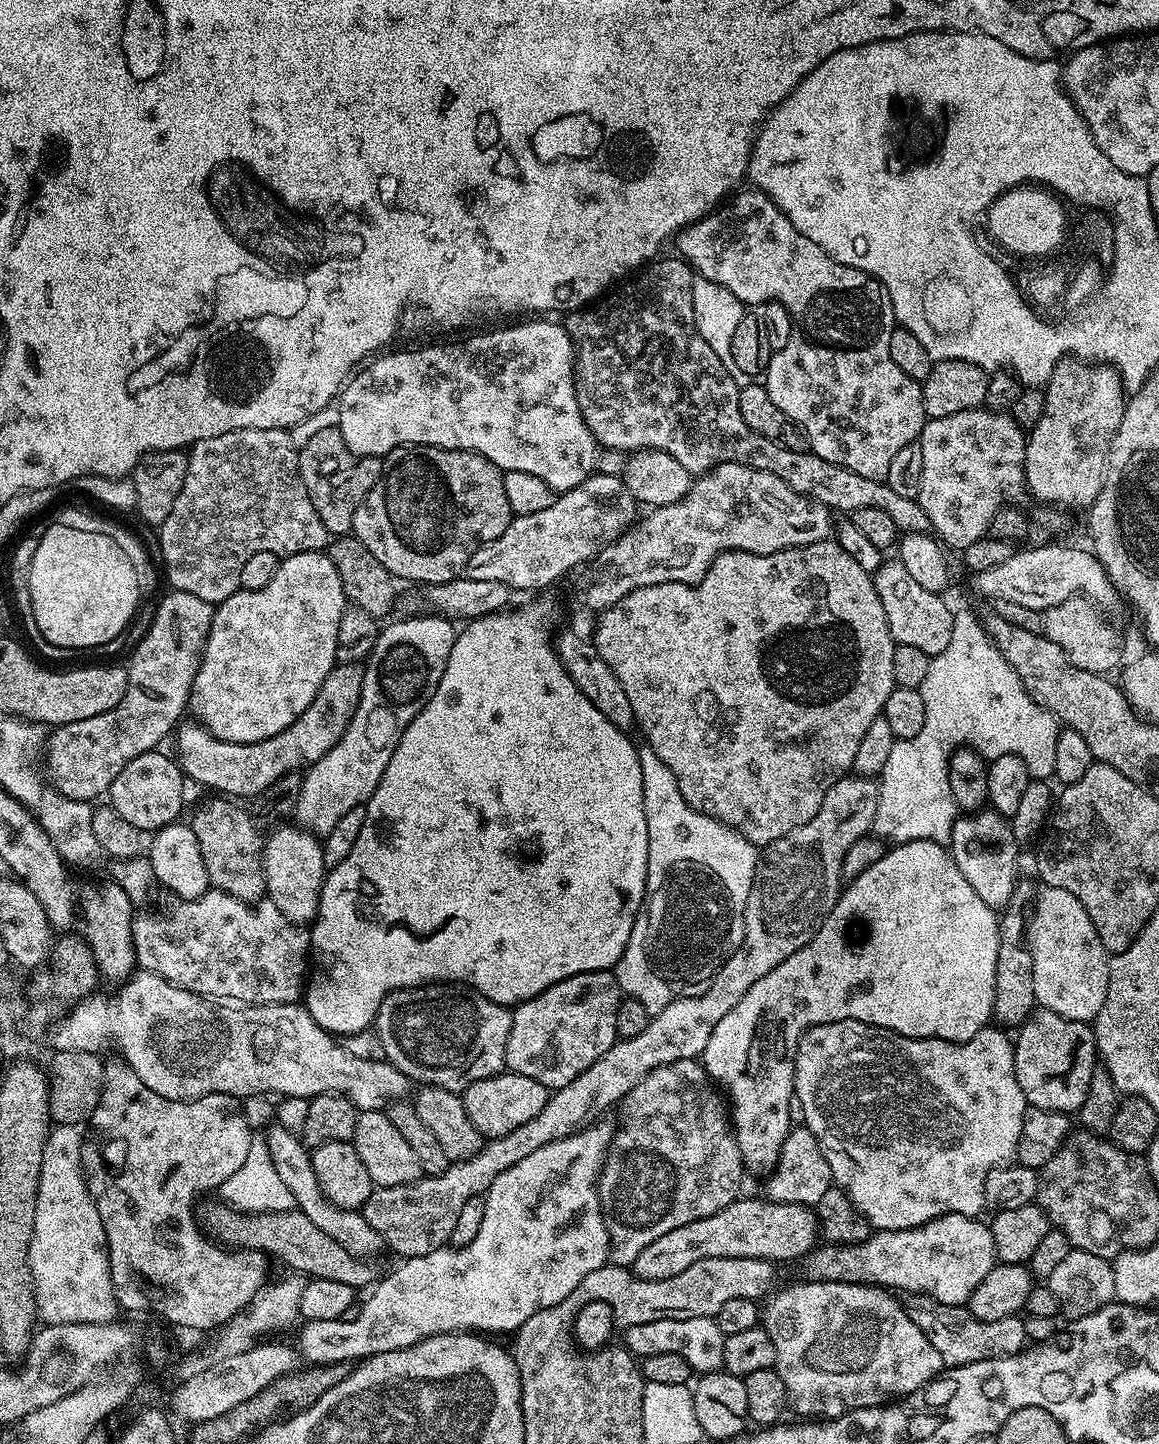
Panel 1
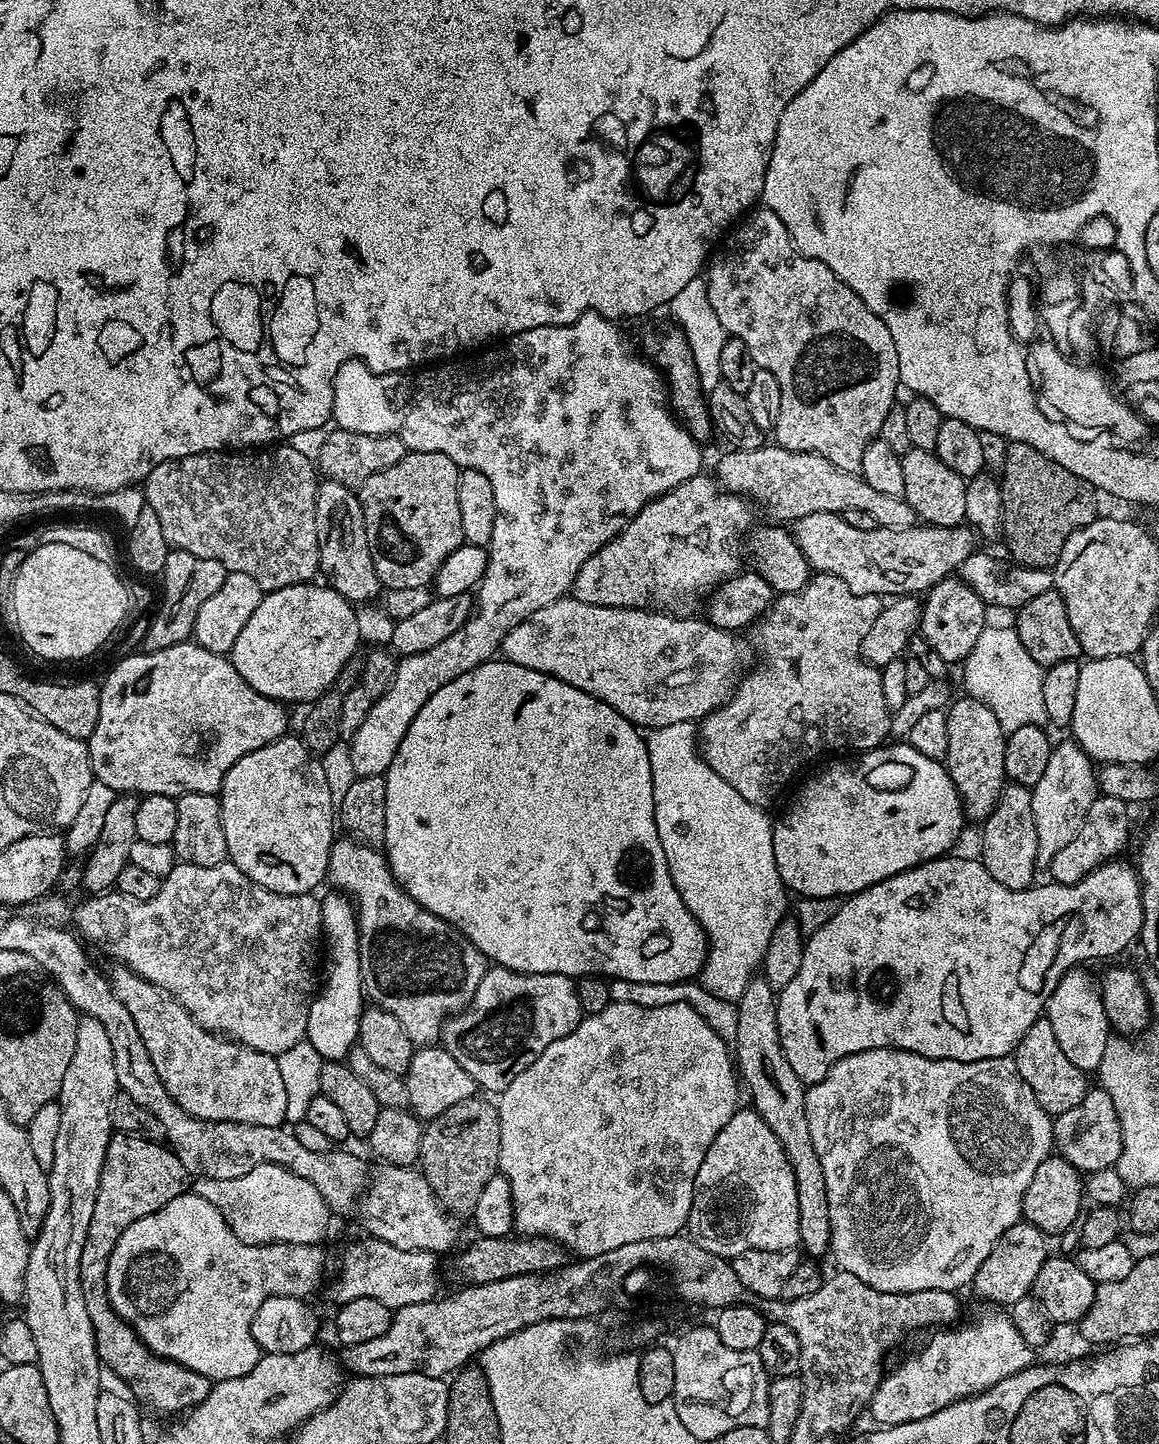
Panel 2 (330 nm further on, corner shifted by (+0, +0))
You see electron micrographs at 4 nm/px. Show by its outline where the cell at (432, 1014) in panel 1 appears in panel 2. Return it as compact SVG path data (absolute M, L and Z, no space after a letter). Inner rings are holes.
M333 839L326 880L329 885L332 883L333 889L347 893L354 905L365 997L375 1007L386 1010L386 1014L394 1014L394 1018L402 1022L402 1030L406 1030L413 1045L435 1045L441 1039L448 1017L463 1012L476 999L478 982L482 982L486 971L486 957L454 926L430 914L430 910L406 894L394 878L383 851L370 848L358 840L343 839Z

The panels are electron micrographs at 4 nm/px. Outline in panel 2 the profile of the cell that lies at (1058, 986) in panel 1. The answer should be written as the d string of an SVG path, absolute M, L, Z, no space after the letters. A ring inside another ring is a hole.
M1083 967L1068 969L1058 982L1056 989L1050 994L1046 1009L1046 1018L1050 1026L1054 1026L1054 1038L1058 1038L1058 1046L1062 1046L1062 1054L1078 1066L1085 1074L1092 1074L1099 1069L1102 1053L1110 1039L1110 1025L1106 1018L1104 1003L1100 997L1097 981L1092 980Z

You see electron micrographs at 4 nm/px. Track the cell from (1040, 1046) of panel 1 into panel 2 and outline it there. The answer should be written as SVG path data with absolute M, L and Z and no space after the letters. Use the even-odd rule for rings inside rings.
M1047 1018L1036 1020L1034 1026L1030 1026L1026 1034L1022 1034L1014 1059L1026 1086L1034 1090L1034 1098L1038 1098L1042 1110L1046 1110L1053 1118L1078 1106L1078 1102L1082 1102L1082 1098L1088 1093L1089 1077L1078 1070L1078 1066L1074 1066L1074 1062L1070 1062L1066 1054L1062 1054L1062 1046L1058 1046L1058 1038L1054 1038L1054 1026L1050 1026Z

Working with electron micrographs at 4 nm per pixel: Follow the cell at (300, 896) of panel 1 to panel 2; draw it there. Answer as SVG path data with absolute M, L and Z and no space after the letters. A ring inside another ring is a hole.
M285 734L234 762L218 793L228 860L258 886L278 894L307 896L325 883L334 833L334 792L317 757L299 735Z

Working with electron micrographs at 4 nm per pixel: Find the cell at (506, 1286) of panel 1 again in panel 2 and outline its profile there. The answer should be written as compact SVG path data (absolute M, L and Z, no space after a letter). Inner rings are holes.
M618 1001L608 1004L606 1010L598 1014L585 1015L580 1025L566 1034L566 1038L550 1042L550 1046L546 1046L546 1050L542 1050L542 1054L538 1054L538 1058L530 1062L530 1066L526 1066L526 1070L522 1070L522 1074L518 1074L518 1078L514 1078L507 1090L498 1096L502 1130L498 1172L510 1182L515 1231L521 1237L544 1236L547 1240L554 1240L571 1255L573 1252L576 1258L601 1256L630 1242L681 1235L687 1229L690 1206L694 1202L698 1166L702 1166L702 1158L706 1158L710 1142L718 1138L718 1130L722 1130L722 1126L726 1126L726 1122L730 1122L732 1115L738 1111L736 1084L738 1088L738 1072L729 1045L688 1004L654 1005L647 1008Z

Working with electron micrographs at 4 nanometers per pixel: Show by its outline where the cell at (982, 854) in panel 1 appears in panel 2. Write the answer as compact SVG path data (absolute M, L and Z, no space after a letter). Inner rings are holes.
M960 694L955 700L956 697L946 708L946 730L950 733L946 767L964 802L965 817L969 821L982 822L995 810L1006 783L1006 733L998 726L998 718L994 718L986 702L978 702L978 698L967 694Z

